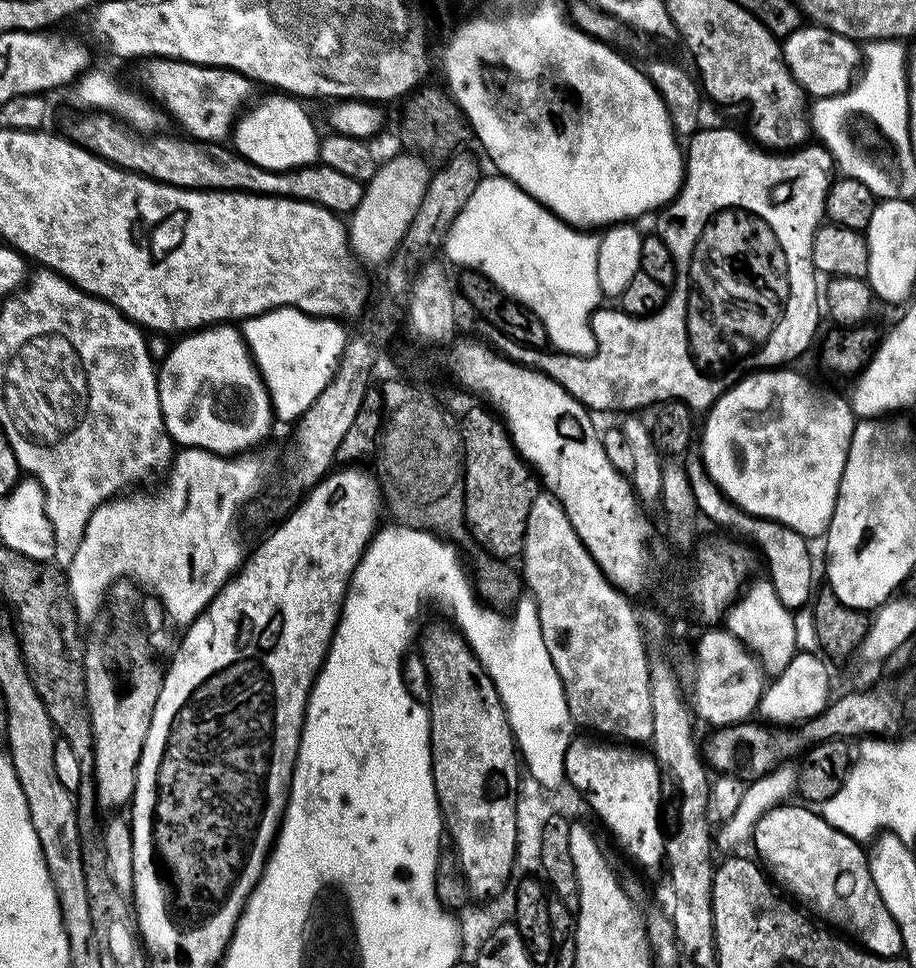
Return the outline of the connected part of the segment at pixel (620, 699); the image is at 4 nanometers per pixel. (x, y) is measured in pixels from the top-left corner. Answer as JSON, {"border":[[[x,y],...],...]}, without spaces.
{"border":[[[538,492],[530,506],[523,560],[523,583],[531,599],[536,602],[542,642],[546,642],[546,650],[554,662],[554,670],[558,670],[560,675],[573,725],[580,727],[581,724],[584,728],[593,728],[604,735],[601,737],[615,738],[620,742],[651,741],[654,709],[650,707],[650,652],[644,649],[646,636],[642,631],[641,617],[632,609],[632,604],[628,601],[631,599],[596,564],[570,525],[561,504],[551,493]]]}

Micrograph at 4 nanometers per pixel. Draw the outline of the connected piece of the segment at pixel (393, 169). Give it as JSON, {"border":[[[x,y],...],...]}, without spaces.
{"border":[[[407,155],[396,156],[385,164],[383,161],[377,167],[376,173],[364,184],[361,202],[347,217],[348,247],[361,265],[387,265],[402,242],[414,214],[418,214],[418,206],[422,206],[422,198],[428,189],[430,168],[419,155]]]}

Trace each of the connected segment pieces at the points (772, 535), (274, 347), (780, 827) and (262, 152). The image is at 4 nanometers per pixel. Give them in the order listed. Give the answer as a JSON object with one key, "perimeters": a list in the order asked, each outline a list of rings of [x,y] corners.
{"perimeters":[[[[694,456],[685,463],[687,476],[691,482],[694,500],[696,500],[698,512],[706,516],[712,523],[729,530],[731,537],[754,543],[762,552],[768,572],[768,579],[778,594],[779,601],[787,608],[793,610],[805,607],[811,599],[812,588],[812,560],[808,550],[809,541],[794,530],[790,530],[785,524],[776,523],[770,519],[762,519],[760,516],[750,515],[740,507],[728,501],[720,492],[720,488],[710,479],[704,471],[703,461]]],[[[274,308],[271,312],[263,312],[260,316],[250,316],[243,321],[244,340],[248,343],[260,376],[267,384],[272,397],[272,410],[277,417],[295,421],[304,415],[305,410],[322,394],[324,387],[332,381],[336,373],[338,361],[344,355],[346,335],[339,319],[307,316],[297,308]]],[[[785,802],[762,814],[756,829],[752,831],[751,843],[756,844],[755,855],[762,861],[771,879],[776,884],[780,883],[786,891],[793,892],[800,899],[797,901],[811,910],[818,904],[818,898],[830,898],[838,892],[846,892],[846,884],[852,880],[852,876],[868,868],[868,857],[854,837],[836,829],[824,820],[819,811],[792,803]]],[[[287,94],[268,95],[272,96],[265,100],[257,99],[237,119],[230,133],[231,143],[236,143],[235,151],[250,163],[268,171],[286,172],[317,163],[321,137],[316,136],[316,128],[307,110],[300,105],[303,103]]]]}

